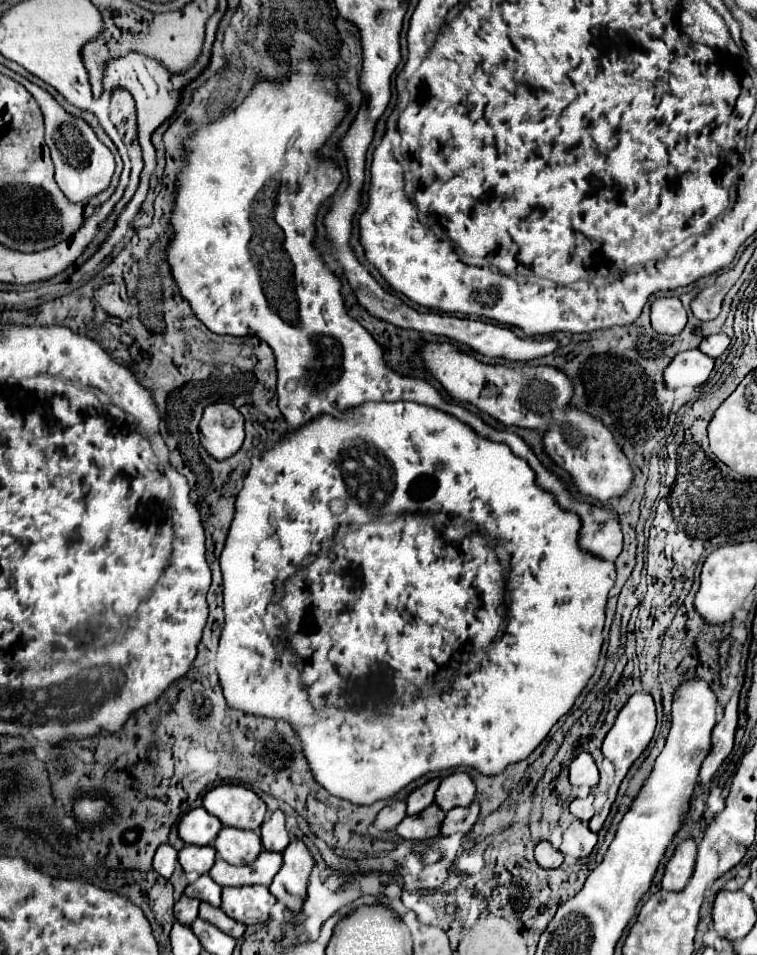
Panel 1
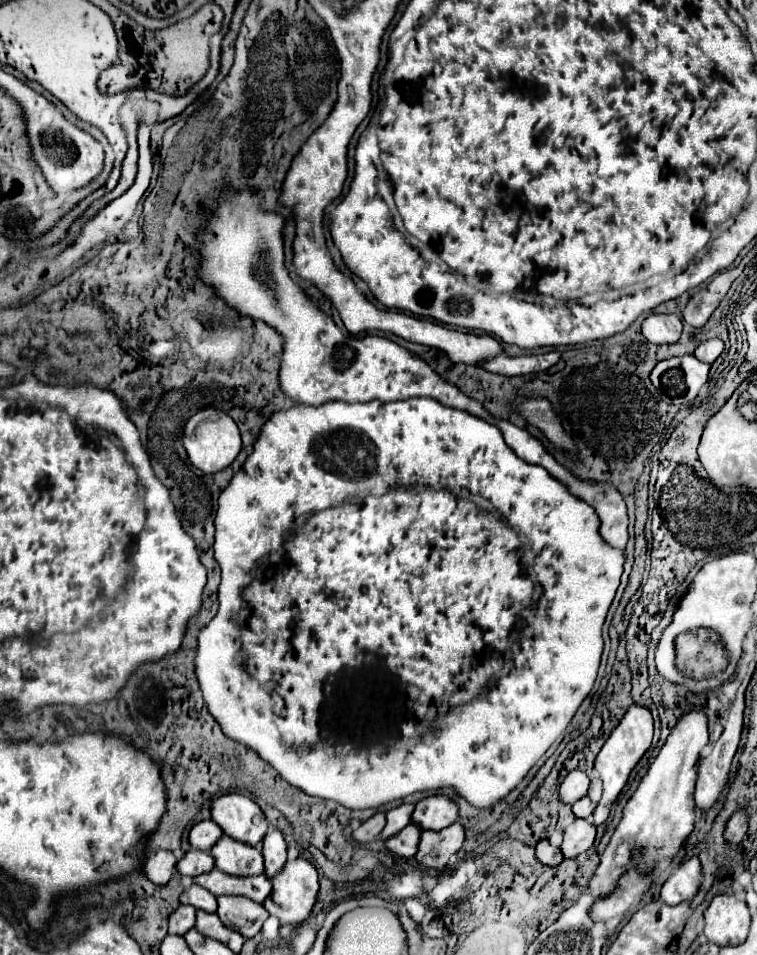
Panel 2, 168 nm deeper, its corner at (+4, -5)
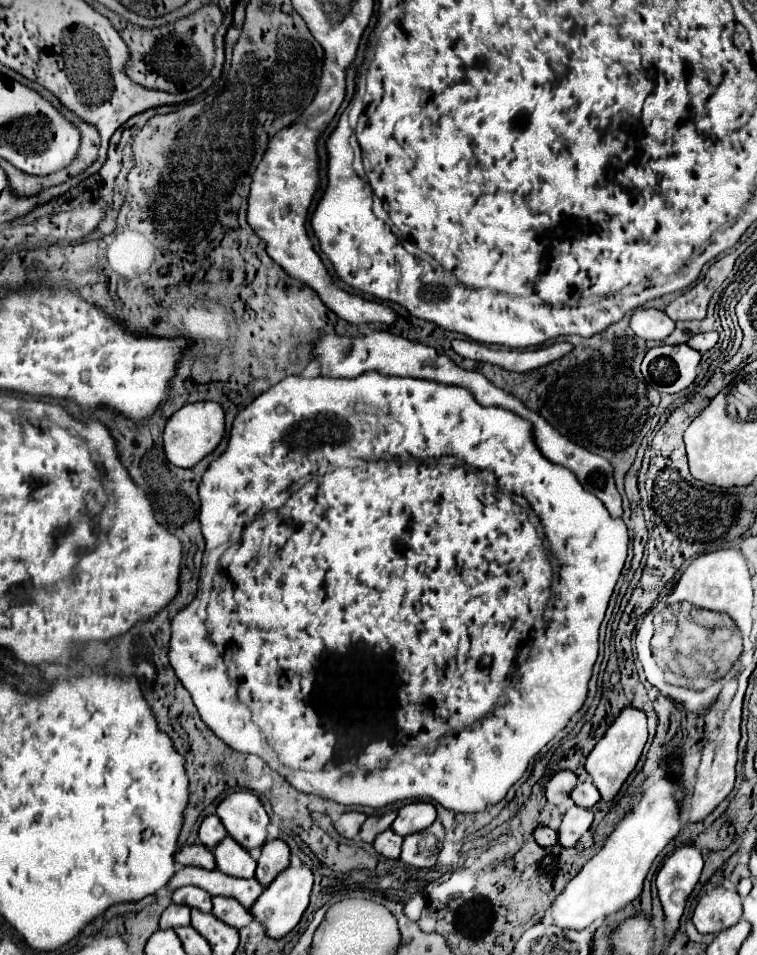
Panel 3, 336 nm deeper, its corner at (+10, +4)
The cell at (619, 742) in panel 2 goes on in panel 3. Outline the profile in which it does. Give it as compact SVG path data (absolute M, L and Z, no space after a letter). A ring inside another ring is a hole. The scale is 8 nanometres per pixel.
M623 708L621 714L617 716L617 720L607 728L605 736L595 744L595 748L589 752L585 768L593 778L593 784L597 786L601 800L609 802L613 800L613 796L619 792L619 788L623 786L623 782L627 780L627 776L633 772L643 746L647 742L647 716L645 712L637 710L637 708Z

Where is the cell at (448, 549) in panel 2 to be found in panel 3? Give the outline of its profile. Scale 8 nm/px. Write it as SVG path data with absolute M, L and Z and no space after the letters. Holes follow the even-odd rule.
M367 372L367 374L357 376L357 378L353 378L353 380L349 380L349 378L321 378L321 376L317 376L317 378L289 376L289 378L281 380L279 384L275 384L273 388L269 388L267 392L263 392L253 404L249 404L245 410L239 412L239 416L235 418L233 428L231 428L231 438L229 438L227 450L225 450L217 460L213 460L211 466L207 468L207 472L203 474L203 482L201 482L201 486L199 486L199 498L201 498L201 512L199 512L199 518L201 518L201 530L203 530L203 536L205 536L205 542L207 542L207 548L205 548L205 554L207 554L207 556L211 554L213 548L217 548L217 546L221 546L221 544L227 544L233 536L239 536L241 532L243 532L243 534L241 534L239 542L231 544L231 546L227 548L227 552L223 554L223 558L221 558L221 572L219 572L219 574L217 574L217 568L219 568L217 562L215 562L215 564L205 564L205 566L203 566L201 580L199 580L199 596L197 596L195 602L191 602L185 610L181 610L181 612L173 618L173 622L171 622L171 654L169 654L169 662L171 662L171 666L173 666L175 674L177 674L177 678L179 678L179 680L183 682L183 686L189 690L189 694L191 694L191 698L193 698L193 704L197 706L197 710L199 710L199 714L201 714L201 720L203 720L227 746L231 746L231 748L237 750L237 752L249 752L249 754L260 756L273 770L281 772L283 776L287 776L289 783L300 792L317 794L317 796L335 800L335 802L345 804L345 806L383 808L383 806L393 804L393 802L397 802L397 800L423 800L423 798L431 798L431 800L439 802L441 806L445 806L445 808L449 808L449 810L453 810L453 812L481 812L481 810L485 810L487 806L493 806L493 804L497 804L499 800L505 798L507 790L523 776L523 772L527 770L527 766L529 766L529 762L533 760L533 756L535 756L559 730L563 730L565 724L567 724L567 720L583 706L585 696L587 696L587 682L589 682L589 678L591 678L591 670L593 670L593 664L595 664L595 660L597 660L598 657L599 626L601 626L601 622L603 622L605 610L607 610L607 604L609 604L609 598L611 598L611 594L613 594L613 588L615 588L615 584L617 584L617 578L619 578L619 574L621 574L621 570L623 570L623 564L625 564L625 558L627 558L627 540L629 540L629 538L627 538L627 528L625 528L623 520L615 520L615 518L611 520L611 516L609 516L607 508L603 506L603 502L601 502L599 498L595 498L593 494L589 494L587 490L583 490L583 486L579 484L579 480L575 478L575 474L573 474L571 470L567 470L567 468L563 468L563 466L557 466L557 464L549 462L545 456L541 456L541 452L537 450L537 446L535 446L535 442L533 442L533 436L531 436L531 424L529 424L527 420L521 420L517 414L507 412L507 410L503 410L503 408L495 408L495 406L491 406L491 408L479 406L479 404L473 400L471 392L465 390L465 388L459 388L459 386L443 386L443 384L437 384L437 382L417 380L417 378L401 378L401 380L399 380L399 378L393 378L393 376L381 376L381 374L377 374L377 372ZM387 454L399 456L399 458L409 460L409 462L403 462L403 460L399 460L399 458L381 460L381 458L387 456ZM441 456L455 456L455 458L459 458L459 460L463 461L468 467L493 472L495 478L497 478L497 488L495 488L495 486L489 486L489 484L483 484L483 482L477 478L475 472L465 470L461 464L451 466L451 464L439 462ZM411 458L427 458L427 460L411 460ZM429 458L433 458L433 460L429 460ZM371 460L379 460L379 462L371 462ZM355 462L365 462L365 464L363 464L361 468L355 468ZM337 468L339 468L339 470L337 470ZM333 470L335 470L335 472L333 472ZM327 472L329 472L329 474L327 474ZM313 474L317 474L317 476L321 476L321 478L315 478L315 480L311 480L309 484L305 484L299 492L295 492L295 494L283 504L283 498L287 498L287 490L289 490L297 480L301 480L301 478L311 478ZM323 474L325 474L325 476L323 476ZM501 488L503 488L505 492L503 492ZM507 492L511 492L511 494L507 494ZM513 494L523 496L523 498L529 502L531 510L537 514L537 518L539 518L539 522L541 522L543 536L545 536L545 538L549 540L549 544L551 544L551 558L557 562L557 586L552 587L554 588L553 594L555 595L553 598L551 598L551 576L553 576L553 572L551 572L551 562L549 562L549 558L547 558L545 552L543 552L543 542L541 542L541 538L537 536L537 530L535 530L535 528L531 526L531 522L527 520L527 512L525 512L521 506L517 506L517 504L513 502L513 498L511 498ZM271 504L283 504L283 506L281 506L279 510L263 512L263 508L269 508ZM261 512L263 512L263 514L261 514ZM259 514L261 514L261 516L259 516ZM255 516L257 516L257 518L255 518ZM247 524L249 524L249 526L247 526ZM245 526L247 526L247 528L245 528ZM243 528L245 528L245 530L243 530ZM425 534L429 534L429 538L427 538ZM331 538L335 538L335 542L333 542ZM351 540L353 540L353 542L351 542ZM415 558L417 558L417 562L425 562L425 564L415 564ZM215 574L217 574L217 576L215 576ZM211 576L215 576L215 580L213 580L213 592L211 592L211 600L209 600L209 606L207 606L207 616L205 619L199 614L199 606L201 606L199 600L207 600L207 588L211 588ZM303 598L309 600L309 602L305 604ZM549 598L551 598L551 600L549 600ZM297 600L299 600L299 602L297 602ZM547 600L549 600L549 602L547 602ZM545 602L547 602L547 606L545 606ZM543 606L545 606L544 613ZM325 610L327 610L327 614L325 614ZM541 614L543 614L543 616L541 616ZM543 618L547 622L544 629ZM207 630L209 630L211 636L207 636ZM211 638L213 638L215 642L213 642ZM529 642L529 656L527 656L527 660L525 660ZM215 644L217 644L219 648L215 648ZM219 650L221 650L223 656L219 656ZM223 658L225 658L227 668L223 668ZM523 660L525 660L525 672L523 672L523 674L517 674L517 684L515 684L513 688L507 690L507 684L511 684L511 680L515 680L517 666L519 666ZM227 672L229 672L229 676L237 682L237 686L239 686L239 698L241 698L245 704L237 698L235 684L231 684L231 678L227 676ZM465 680L469 682L469 684L467 684L469 688L465 688ZM471 686L475 686L475 688L479 686L479 690L471 690ZM505 690L507 690L507 692L505 692ZM499 692L501 692L501 694L505 692L505 702L503 702L501 706L497 706L497 704L501 702L501 700L499 700L499 696L501 696ZM247 706L249 706L251 712L253 712L253 720L251 720L251 712L247 712ZM463 712L465 712L465 714L463 714ZM441 718L443 718L443 720L441 720ZM405 746L417 746L417 748L419 748L419 752L413 756L411 762L403 762L401 766L393 766L393 768L381 768L381 766L385 766L385 764L389 762L391 752L393 752L395 748L405 748ZM275 752L277 752L277 758L281 760L283 766L275 760ZM341 758L349 758L349 762L341 762ZM331 760L335 760L337 766L323 766L325 762L331 762ZM351 760L355 760L355 762L351 762ZM405 764L407 764L407 772L405 772L405 770L399 770L399 768L403 768ZM321 766L323 766L323 768L321 768ZM341 766L343 766L343 770L341 770ZM357 766L363 768L363 770L379 770L379 768L381 768L381 770L379 770L379 772L353 772L353 770L357 770ZM289 768L291 768L291 770L289 770ZM317 768L319 768L319 770L317 770ZM309 770L313 770L313 772L309 772ZM343 772L345 772L345 774L343 774ZM349 772L353 772L353 774L347 776ZM395 772L401 772L403 778L397 778ZM349 778L351 778L351 780L349 780ZM301 784L303 784L303 786L301 786Z

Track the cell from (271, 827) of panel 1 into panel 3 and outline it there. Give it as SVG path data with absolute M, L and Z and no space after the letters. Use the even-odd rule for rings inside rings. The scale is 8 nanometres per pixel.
M267 840L261 848L261 856L257 860L257 874L255 878L259 884L271 884L279 872L289 866L289 846L283 840Z

